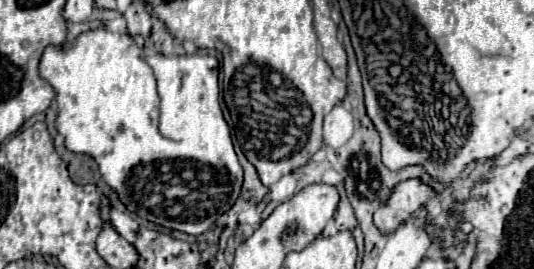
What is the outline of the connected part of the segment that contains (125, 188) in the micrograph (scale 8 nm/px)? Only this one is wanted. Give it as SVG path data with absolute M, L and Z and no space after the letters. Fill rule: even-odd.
M102 27L80 35L76 45L64 43L62 49L46 47L38 71L40 77L56 89L56 129L60 135L64 135L66 149L72 153L90 155L98 163L106 185L118 193L128 211L138 213L150 223L188 235L200 235L208 231L212 223L236 203L244 179L242 167L238 163L230 127L218 101L218 59L210 55L180 55L162 57L162 61L166 61L166 69L162 65L162 77L158 79L160 87L156 91L154 71L146 63L142 49L138 49L134 39L130 35L112 33ZM170 185L186 185L188 193L176 193L168 199L168 193L164 191Z

